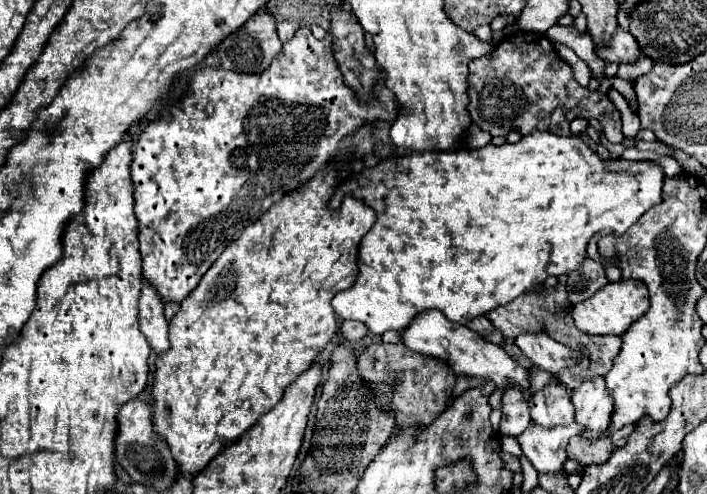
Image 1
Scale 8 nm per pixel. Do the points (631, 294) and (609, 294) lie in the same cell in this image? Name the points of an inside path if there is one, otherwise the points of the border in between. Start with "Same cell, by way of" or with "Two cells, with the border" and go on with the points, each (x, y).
Same cell, by way of (625, 299)

